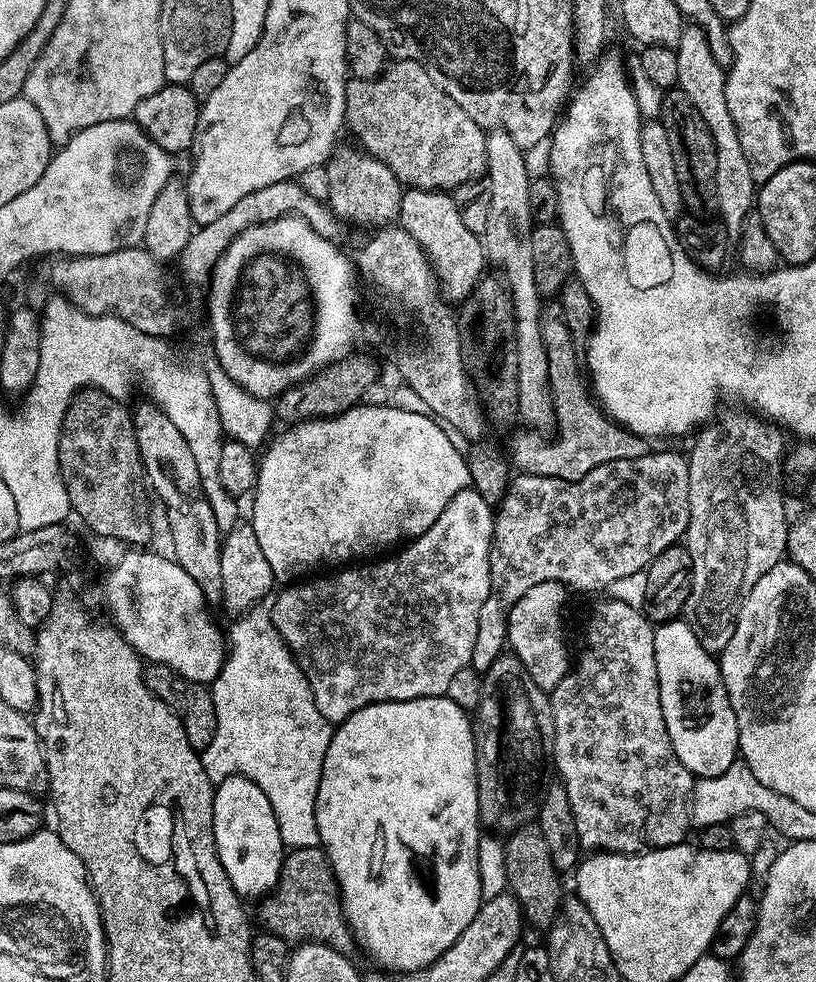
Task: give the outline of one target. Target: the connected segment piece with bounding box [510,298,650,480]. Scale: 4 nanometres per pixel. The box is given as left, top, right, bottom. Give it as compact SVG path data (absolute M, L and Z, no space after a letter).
M552 298L549 302L540 305L540 329L542 330L542 342L546 346L546 362L548 363L548 385L552 391L552 405L556 407L556 418L554 429L556 437L553 440L543 440L541 433L536 430L529 431L529 436L520 436L512 444L512 456L510 464L517 473L538 474L539 476L549 476L550 478L562 478L563 480L577 480L590 470L594 470L599 464L605 464L611 460L621 460L622 458L634 458L643 456L649 451L650 445L647 439L633 435L632 432L625 431L619 424L608 419L603 411L593 402L589 391L586 389L585 379L582 377L582 368L576 365L576 348L574 337L568 330L562 314L562 306L559 299Z

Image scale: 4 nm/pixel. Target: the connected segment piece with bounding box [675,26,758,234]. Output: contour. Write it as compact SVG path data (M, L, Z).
M695 26L685 27L682 38L675 46L678 58L678 86L698 106L698 114L706 122L710 134L714 138L714 150L718 158L716 185L718 186L718 216L729 233L739 233L744 220L754 212L758 195L758 181L752 177L750 162L746 162L746 154L742 150L742 142L738 142L738 130L734 126L734 118L730 118L730 106L726 106L726 90L724 89L725 69L716 61L710 50L703 30Z

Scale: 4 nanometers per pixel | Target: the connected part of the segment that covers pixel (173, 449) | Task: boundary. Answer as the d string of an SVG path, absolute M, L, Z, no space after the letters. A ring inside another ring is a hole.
M143 402L144 404L140 404L137 406L137 408L133 407L131 409L132 414L132 425L134 426L134 430L136 431L136 441L138 442L138 450L140 451L140 462L144 465L144 476L146 477L147 483L150 485L152 483L152 488L154 491L156 491L156 496L158 499L160 499L160 504L162 507L164 507L164 516L166 519L168 519L168 532L170 535L172 535L172 549L170 549L171 555L174 557L177 562L182 566L182 570L186 570L186 574L190 574L190 578L194 578L194 582L198 584L200 589L202 590L202 594L204 595L205 600L208 601L209 605L216 606L219 605L222 601L222 578L220 575L222 574L222 554L220 553L220 545L222 543L222 533L220 531L220 527L218 526L218 522L214 522L214 510L210 510L210 502L206 498L206 494L204 493L204 487L202 486L202 478L198 474L198 465L194 462L194 453L191 452L190 446L186 446L186 438L182 438L182 433L178 431L178 426L174 426L174 422L170 422L170 418L166 418L166 414L161 410L160 407L158 407L157 404L153 404L151 402Z

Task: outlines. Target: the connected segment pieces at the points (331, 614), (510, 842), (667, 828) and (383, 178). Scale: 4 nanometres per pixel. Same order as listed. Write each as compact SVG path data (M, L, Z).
M466 487L458 494L454 494L454 498L450 498L450 506L446 506L446 510L442 510L442 514L438 514L438 522L434 522L434 526L430 526L430 530L426 530L415 540L405 543L399 549L401 552L397 556L392 556L389 560L380 560L377 564L364 562L359 566L344 566L333 571L336 572L333 576L320 574L315 578L305 579L303 582L292 582L281 587L284 589L280 593L278 593L279 591L275 593L273 624L277 628L278 634L285 640L293 658L300 664L305 678L309 680L310 690L313 691L314 702L317 704L318 710L328 720L331 722L345 720L350 718L350 714L362 710L362 706L370 706L378 702L443 696L450 683L450 678L461 668L471 665L474 637L478 634L478 614L482 611L482 602L486 602L486 598L490 594L490 546L492 545L493 515L493 505L487 504L482 498L482 494L478 494L475 488Z
M535 823L524 824L516 832L504 840L506 854L506 878L508 888L520 901L520 909L524 911L525 921L541 930L552 927L566 893L560 885L562 874L554 866L550 858L550 846L546 846L546 838L542 838L542 830Z
M611 598L604 601L592 612L592 621L588 624L588 648L592 656L584 656L580 660L580 668L573 667L558 682L558 686L551 692L552 717L554 718L554 750L552 758L555 771L560 771L559 779L564 785L566 794L570 798L570 810L574 810L574 826L578 826L580 847L592 852L647 852L654 848L669 848L675 844L685 843L684 836L690 829L690 804L689 800L694 787L694 777L686 766L674 754L674 746L670 742L670 734L666 730L666 718L662 714L660 701L660 683L658 670L654 662L654 634L656 628L651 620L644 615L641 609L626 606L626 602L618 602Z
M337 146L328 157L328 207L341 221L349 220L352 224L372 224L371 226L391 225L400 215L400 203L405 189L390 166L378 162L378 158L359 146L351 147Z

